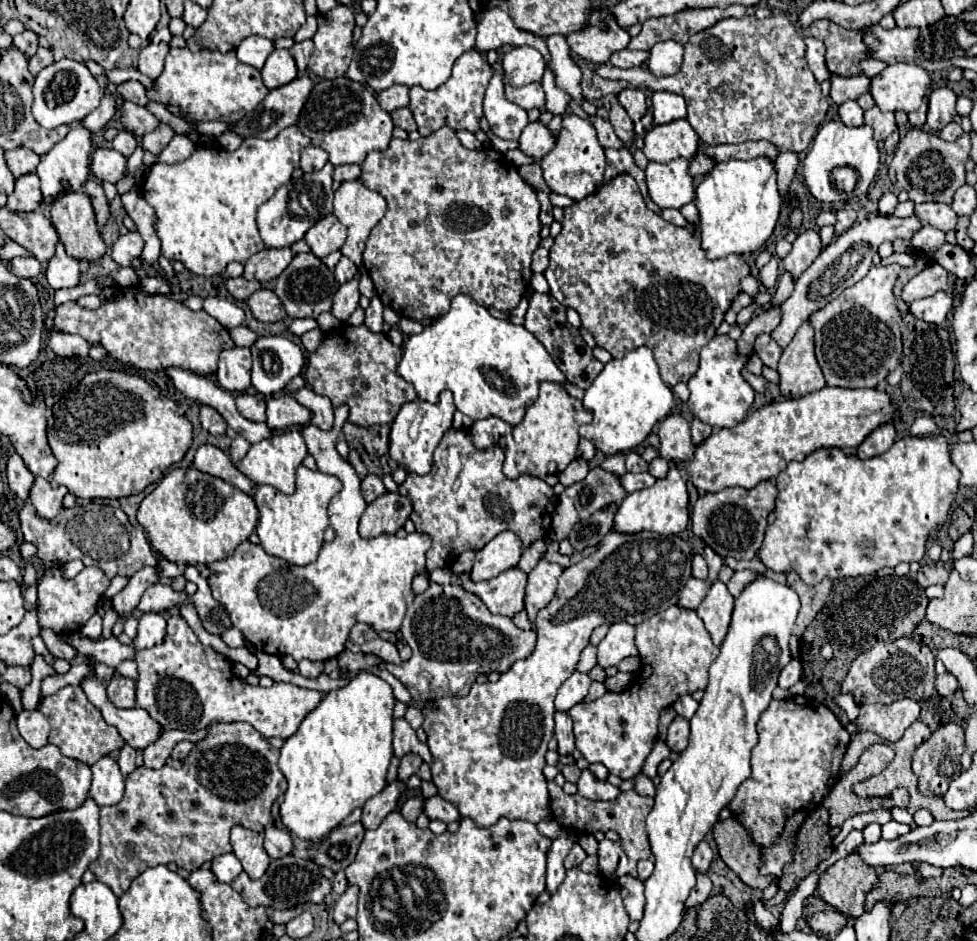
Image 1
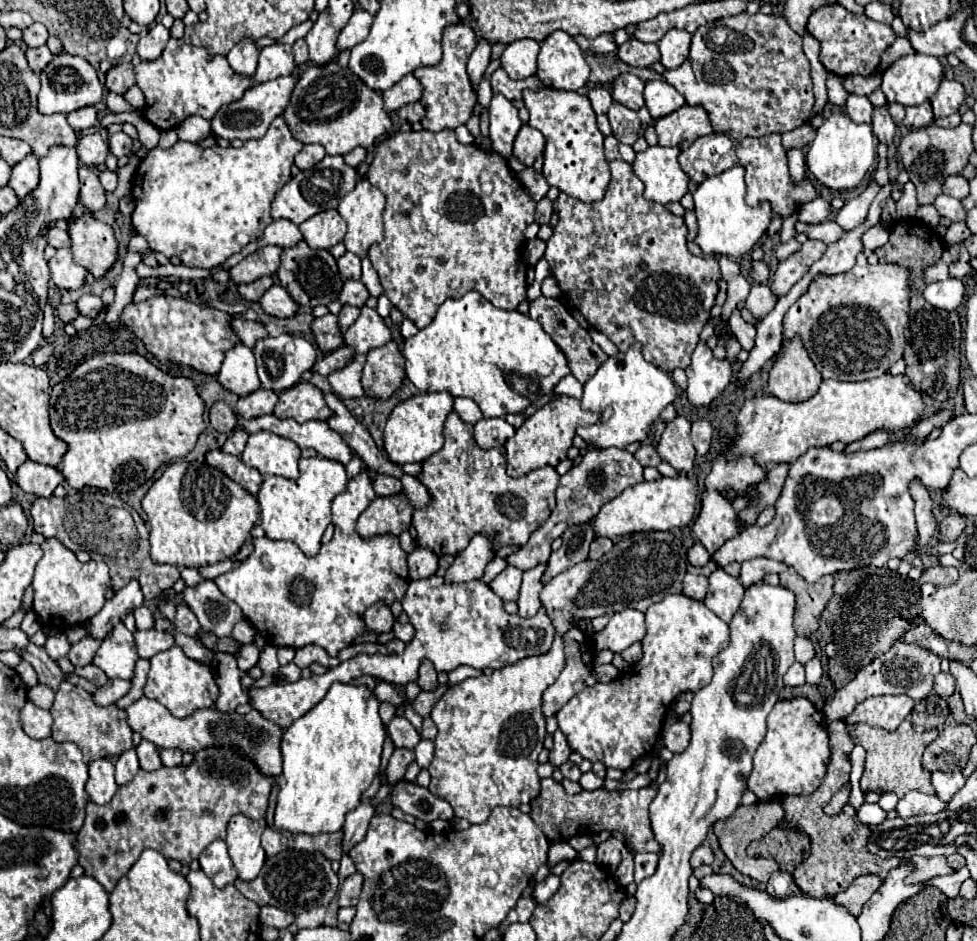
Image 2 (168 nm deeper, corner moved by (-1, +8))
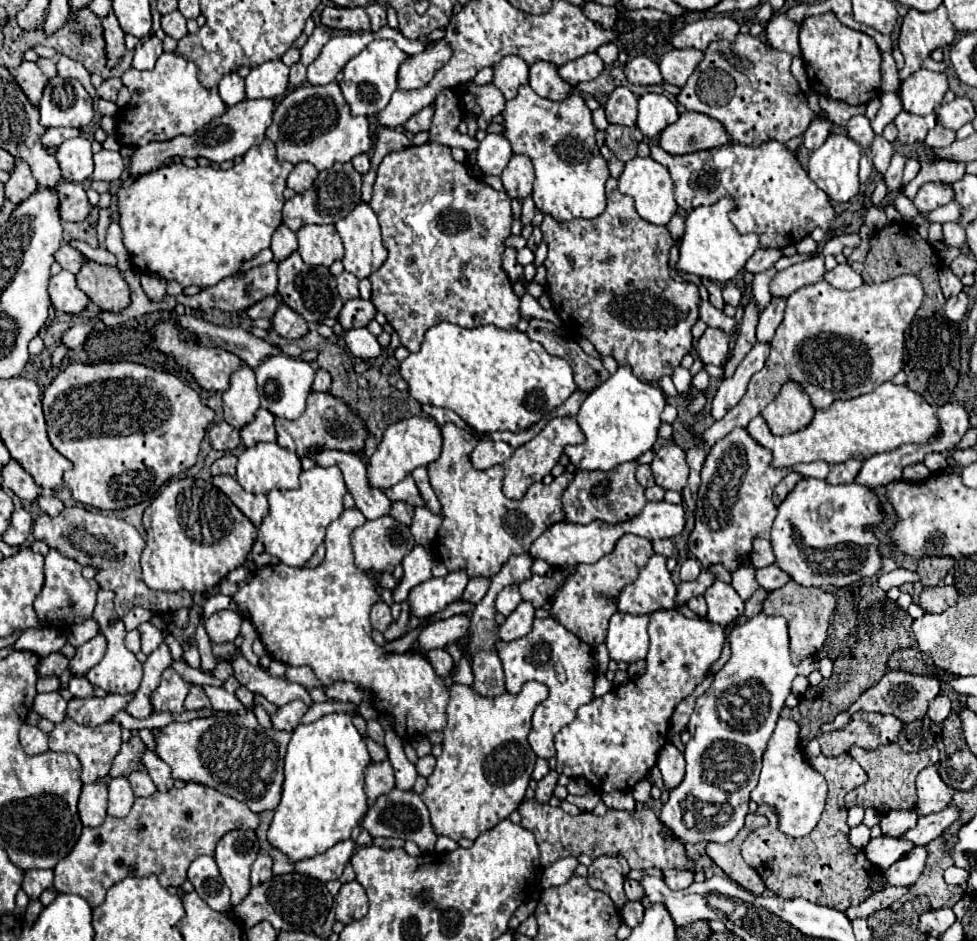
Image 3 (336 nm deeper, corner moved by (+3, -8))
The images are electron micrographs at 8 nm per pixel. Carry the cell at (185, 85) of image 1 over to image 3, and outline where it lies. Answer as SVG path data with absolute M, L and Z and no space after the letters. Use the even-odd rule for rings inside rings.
M163 52L155 68L141 72L129 68L121 80L131 94L131 102L117 114L117 138L127 146L145 146L151 142L173 140L175 136L193 136L207 126L213 118L227 112L227 104L221 100L217 88L203 88L197 78L199 68L193 62L177 54Z

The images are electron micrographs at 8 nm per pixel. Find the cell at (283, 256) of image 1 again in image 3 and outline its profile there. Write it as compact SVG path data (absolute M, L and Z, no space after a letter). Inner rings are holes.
M267 262L263 266L251 268L245 274L237 272L233 276L221 280L219 284L201 290L197 296L185 296L185 294L181 294L177 298L177 302L181 302L183 306L189 306L189 308L195 308L195 310L219 308L219 310L227 310L227 312L237 312L237 310L247 310L249 306L253 306L255 302L259 302L259 300L263 300L267 296L273 296L275 290L277 290L277 262Z

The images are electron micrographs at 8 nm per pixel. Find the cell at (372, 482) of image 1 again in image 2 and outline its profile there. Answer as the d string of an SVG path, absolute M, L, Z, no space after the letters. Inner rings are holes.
M379 474L375 476L373 488L375 488L377 496L393 496L393 494L401 494L403 492L401 480L391 478L391 476L379 476Z

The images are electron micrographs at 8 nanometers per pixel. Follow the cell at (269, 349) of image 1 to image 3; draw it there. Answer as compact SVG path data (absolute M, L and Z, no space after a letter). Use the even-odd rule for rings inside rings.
M275 354L265 358L259 364L259 368L255 368L255 376L257 376L257 388L259 388L263 408L267 408L273 416L287 418L287 420L295 420L297 416L301 416L301 412L305 410L307 394L311 392L311 384L315 378L315 370L311 368L309 362Z

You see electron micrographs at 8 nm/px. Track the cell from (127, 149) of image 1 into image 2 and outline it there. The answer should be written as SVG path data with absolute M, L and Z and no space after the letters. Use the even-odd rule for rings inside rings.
M125 132L111 134L111 138L109 138L109 150L111 150L117 158L129 156L129 154L131 154L131 146L133 146L133 140L131 140Z

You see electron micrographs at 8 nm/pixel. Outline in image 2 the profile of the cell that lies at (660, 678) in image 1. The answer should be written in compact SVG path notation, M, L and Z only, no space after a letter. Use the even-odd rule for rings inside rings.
M669 594L661 602L649 606L647 616L647 636L643 638L643 657L627 674L619 676L609 684L597 682L591 688L575 694L559 712L557 724L567 738L567 744L573 752L581 754L591 762L603 762L607 768L629 770L641 756L649 756L653 746L659 740L663 718L681 692L697 692L709 684L713 676L711 660L727 648L729 644L729 626L717 614L713 614L703 602L693 600L685 594Z

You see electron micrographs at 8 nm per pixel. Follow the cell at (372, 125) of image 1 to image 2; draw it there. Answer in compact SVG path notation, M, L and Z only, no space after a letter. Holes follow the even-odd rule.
M337 62L325 66L311 66L297 80L289 106L283 112L285 124L303 144L321 144L329 156L347 154L357 146L373 148L389 130L391 118L383 108L381 96L367 88L349 68L341 68Z

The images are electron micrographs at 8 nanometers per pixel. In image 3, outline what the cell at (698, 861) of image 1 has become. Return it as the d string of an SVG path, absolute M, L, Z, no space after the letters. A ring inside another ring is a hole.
M663 870L665 874L665 884L671 890L683 890L693 884L693 872L691 870Z

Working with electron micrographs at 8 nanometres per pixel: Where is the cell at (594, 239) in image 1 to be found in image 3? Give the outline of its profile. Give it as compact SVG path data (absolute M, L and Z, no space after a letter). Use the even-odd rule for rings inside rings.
M607 180L607 208L595 220L569 220L557 222L551 214L545 214L541 222L543 240L549 246L549 254L543 262L547 268L545 292L549 294L555 312L567 312L573 330L585 336L599 354L613 356L619 366L629 364L633 374L643 382L659 382L663 376L673 376L681 360L693 350L691 328L699 320L699 286L693 282L677 282L669 276L669 250L675 246L665 226L655 226L643 220L633 204L631 196L617 190L617 180ZM665 282L665 288L659 286Z

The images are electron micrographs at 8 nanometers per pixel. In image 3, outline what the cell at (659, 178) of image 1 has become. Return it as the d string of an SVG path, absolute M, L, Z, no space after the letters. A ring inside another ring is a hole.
M633 158L625 164L625 170L619 178L619 192L629 194L635 200L635 208L641 218L645 218L651 224L667 224L677 214L677 202L673 196L673 182L669 176L669 170L655 162L653 158Z

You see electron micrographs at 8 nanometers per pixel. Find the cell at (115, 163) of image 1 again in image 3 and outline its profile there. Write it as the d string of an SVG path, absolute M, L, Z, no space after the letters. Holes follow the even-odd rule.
M85 138L65 140L57 150L57 160L61 166L63 180L83 182L93 174L93 152L91 142Z

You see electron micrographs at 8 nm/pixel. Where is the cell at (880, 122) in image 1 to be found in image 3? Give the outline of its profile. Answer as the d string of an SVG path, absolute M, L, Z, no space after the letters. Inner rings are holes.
M875 136L871 144L871 158L873 158L875 170L883 174L891 162L891 156L893 156L893 144L887 142L883 136Z

